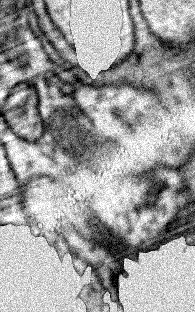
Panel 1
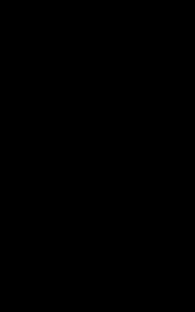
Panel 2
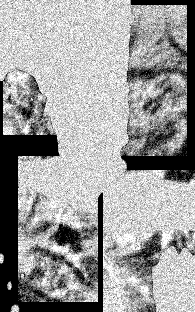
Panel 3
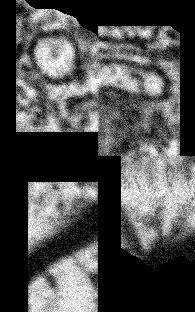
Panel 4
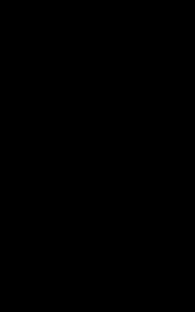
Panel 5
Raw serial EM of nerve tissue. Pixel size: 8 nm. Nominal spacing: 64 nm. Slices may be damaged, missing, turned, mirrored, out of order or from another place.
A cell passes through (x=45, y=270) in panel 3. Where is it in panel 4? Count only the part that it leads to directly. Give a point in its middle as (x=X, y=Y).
(x=126, y=78)

